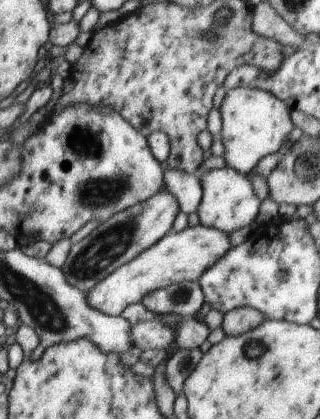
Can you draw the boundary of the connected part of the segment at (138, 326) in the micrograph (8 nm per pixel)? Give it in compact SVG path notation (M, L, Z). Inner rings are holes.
M155 318L132 324L130 338L132 338L132 346L142 351L148 349L160 350L168 348L174 342L174 330Z

